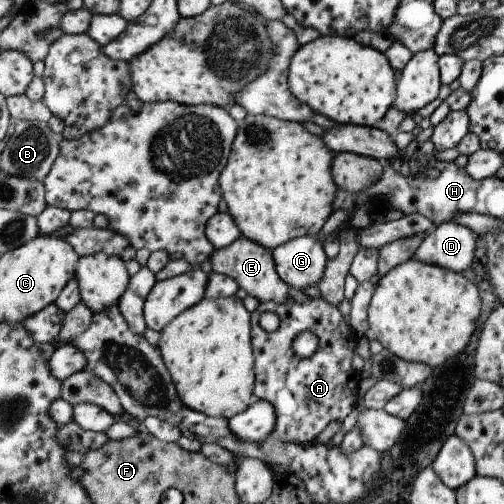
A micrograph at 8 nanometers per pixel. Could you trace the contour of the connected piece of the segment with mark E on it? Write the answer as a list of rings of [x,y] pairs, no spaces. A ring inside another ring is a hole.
[[[240,235],[231,244],[223,248],[213,249],[207,259],[210,260],[212,266],[211,272],[215,271],[231,277],[238,288],[243,288],[247,295],[252,296],[259,303],[281,304],[289,298],[287,296],[288,286],[277,276],[270,251],[243,235]]]

